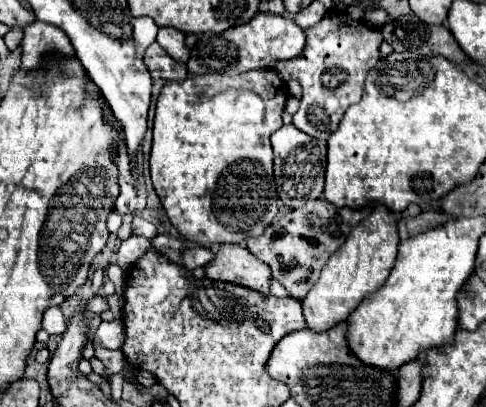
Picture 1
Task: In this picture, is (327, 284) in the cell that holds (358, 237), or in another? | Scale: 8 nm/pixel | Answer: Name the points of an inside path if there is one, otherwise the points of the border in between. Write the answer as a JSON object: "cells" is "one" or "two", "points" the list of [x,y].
{"cells":"one","points":[[352,249],[349,263],[333,272]]}

